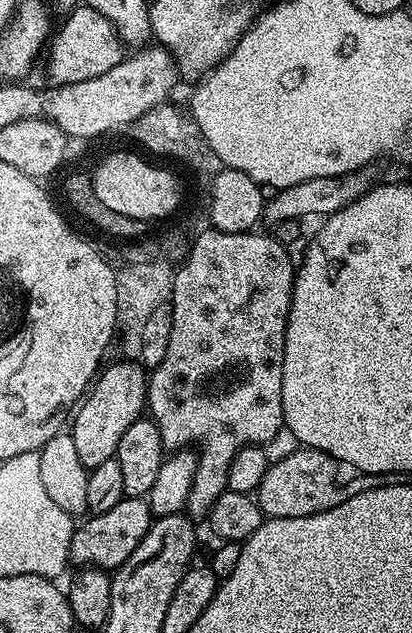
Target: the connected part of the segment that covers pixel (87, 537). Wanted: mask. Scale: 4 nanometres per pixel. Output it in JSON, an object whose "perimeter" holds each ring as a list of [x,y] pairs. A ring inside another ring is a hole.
{"perimeter":[[[128,496],[113,510],[105,510],[100,516],[88,515],[84,524],[76,527],[71,539],[70,563],[75,566],[90,566],[104,570],[114,570],[123,565],[137,550],[141,538],[145,538],[147,531],[151,529],[153,515],[146,499],[137,496]]]}

